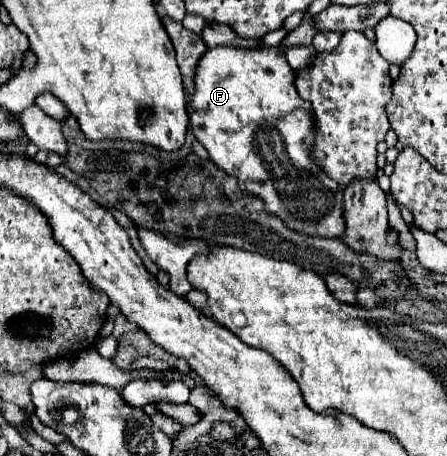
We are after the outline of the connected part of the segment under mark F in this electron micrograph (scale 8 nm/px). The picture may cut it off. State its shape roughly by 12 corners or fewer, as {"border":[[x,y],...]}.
{"border":[[207,48],[209,158],[291,230],[341,238],[343,190],[281,48]]}

